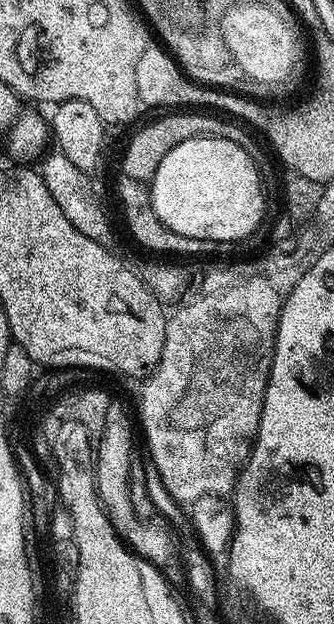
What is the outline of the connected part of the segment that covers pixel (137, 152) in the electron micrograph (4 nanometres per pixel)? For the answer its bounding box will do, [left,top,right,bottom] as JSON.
[122,112,279,187]

